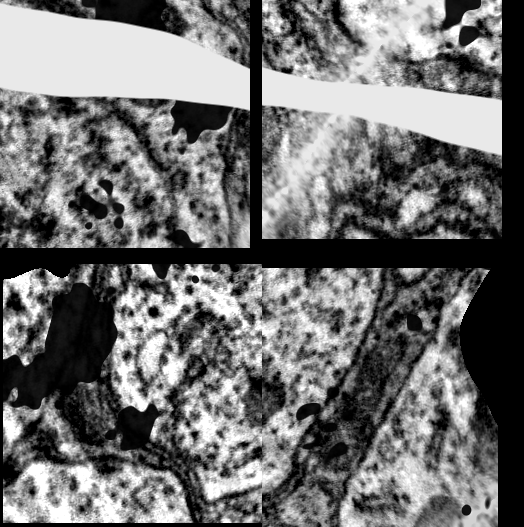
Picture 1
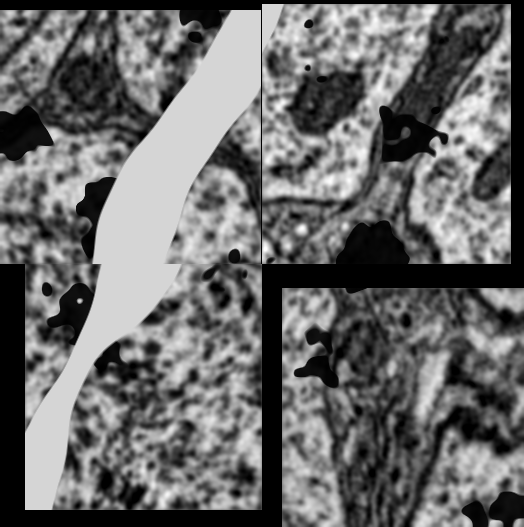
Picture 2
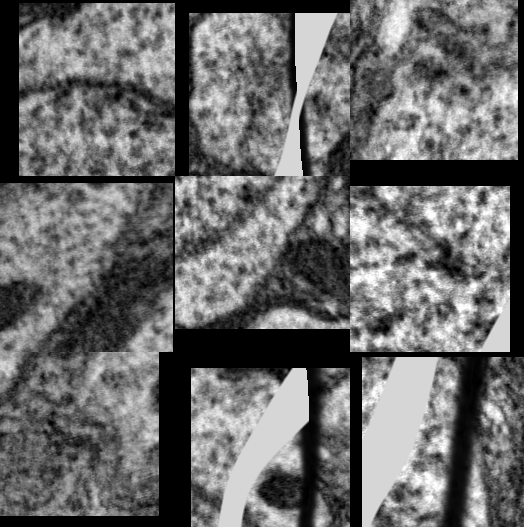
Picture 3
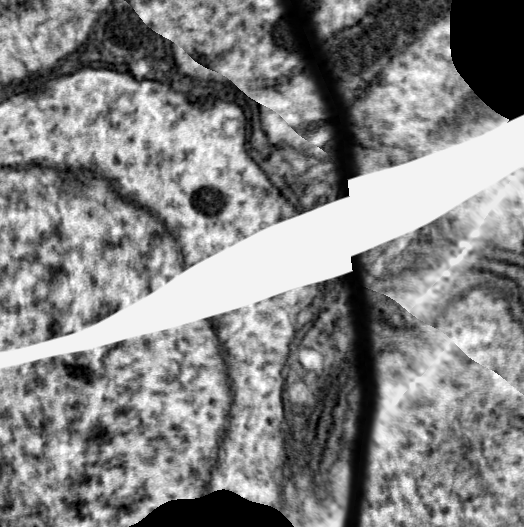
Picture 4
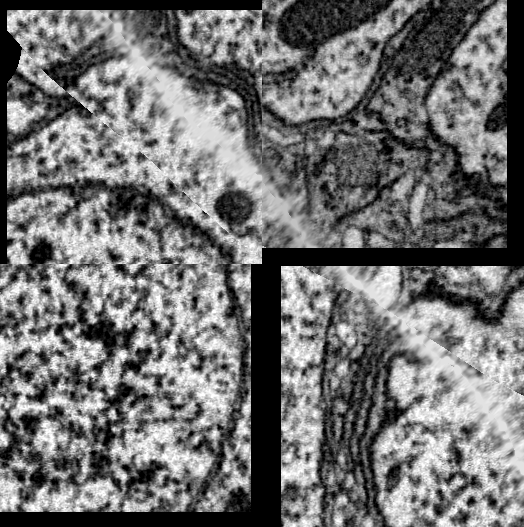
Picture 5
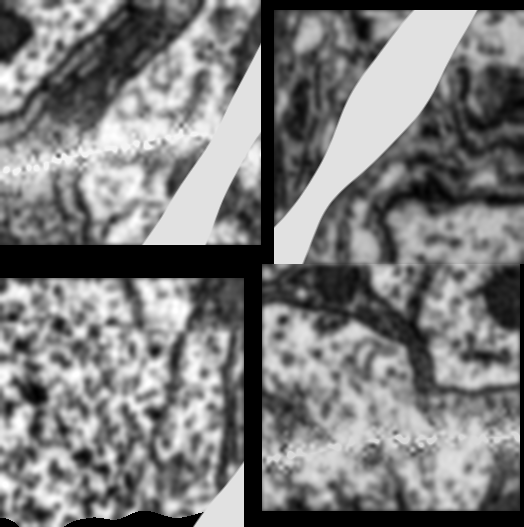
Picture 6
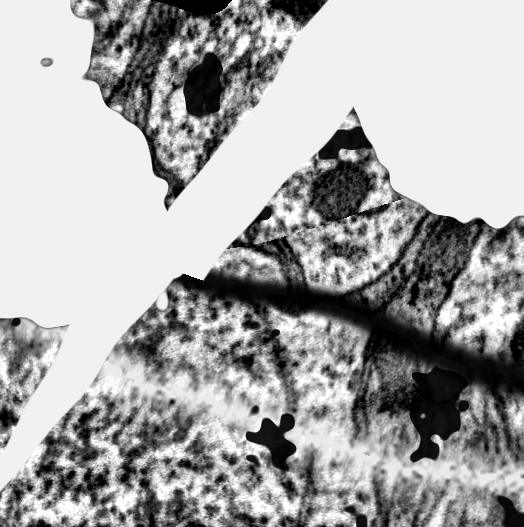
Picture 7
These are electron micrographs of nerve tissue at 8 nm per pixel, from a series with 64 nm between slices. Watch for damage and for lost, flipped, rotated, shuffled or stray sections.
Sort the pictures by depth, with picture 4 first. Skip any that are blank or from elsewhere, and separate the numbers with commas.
4, 5, 3, 2, 1, 6, 7

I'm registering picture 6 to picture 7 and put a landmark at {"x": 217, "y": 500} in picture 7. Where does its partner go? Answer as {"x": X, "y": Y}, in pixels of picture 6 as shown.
{"x": 97, "y": 398}

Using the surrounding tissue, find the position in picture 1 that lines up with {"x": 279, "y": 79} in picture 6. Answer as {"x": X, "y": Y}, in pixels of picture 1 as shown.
{"x": 243, "y": 208}

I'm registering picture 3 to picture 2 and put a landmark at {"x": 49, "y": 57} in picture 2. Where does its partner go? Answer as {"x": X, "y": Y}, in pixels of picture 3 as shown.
{"x": 278, "y": 237}

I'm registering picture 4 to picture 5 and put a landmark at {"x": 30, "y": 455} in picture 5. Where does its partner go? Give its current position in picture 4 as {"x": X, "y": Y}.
{"x": 5, "y": 503}

